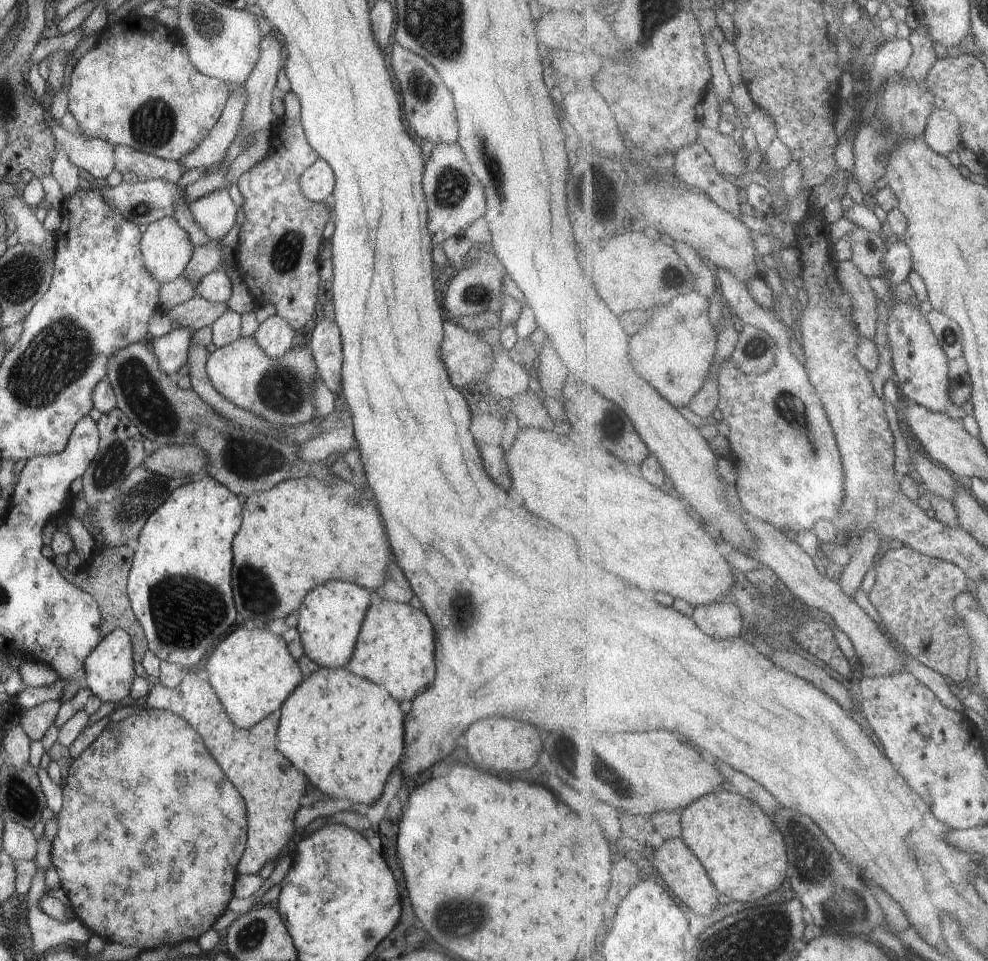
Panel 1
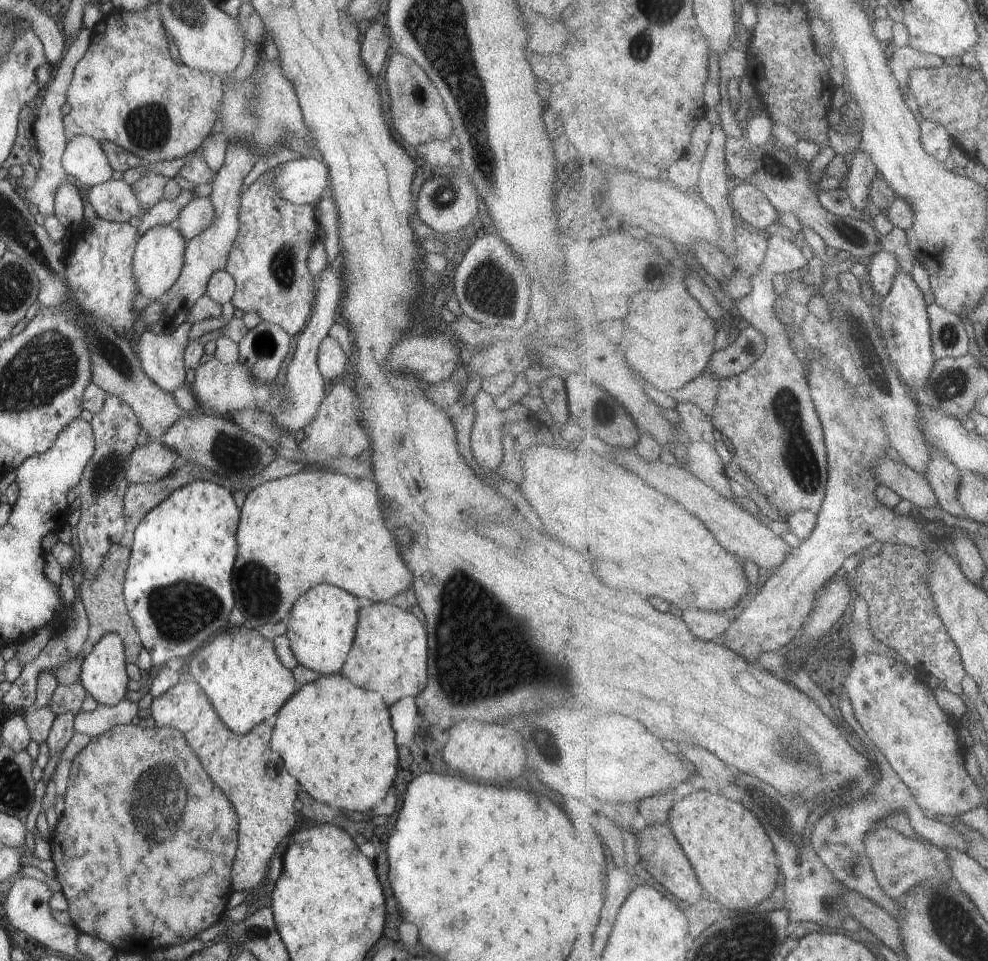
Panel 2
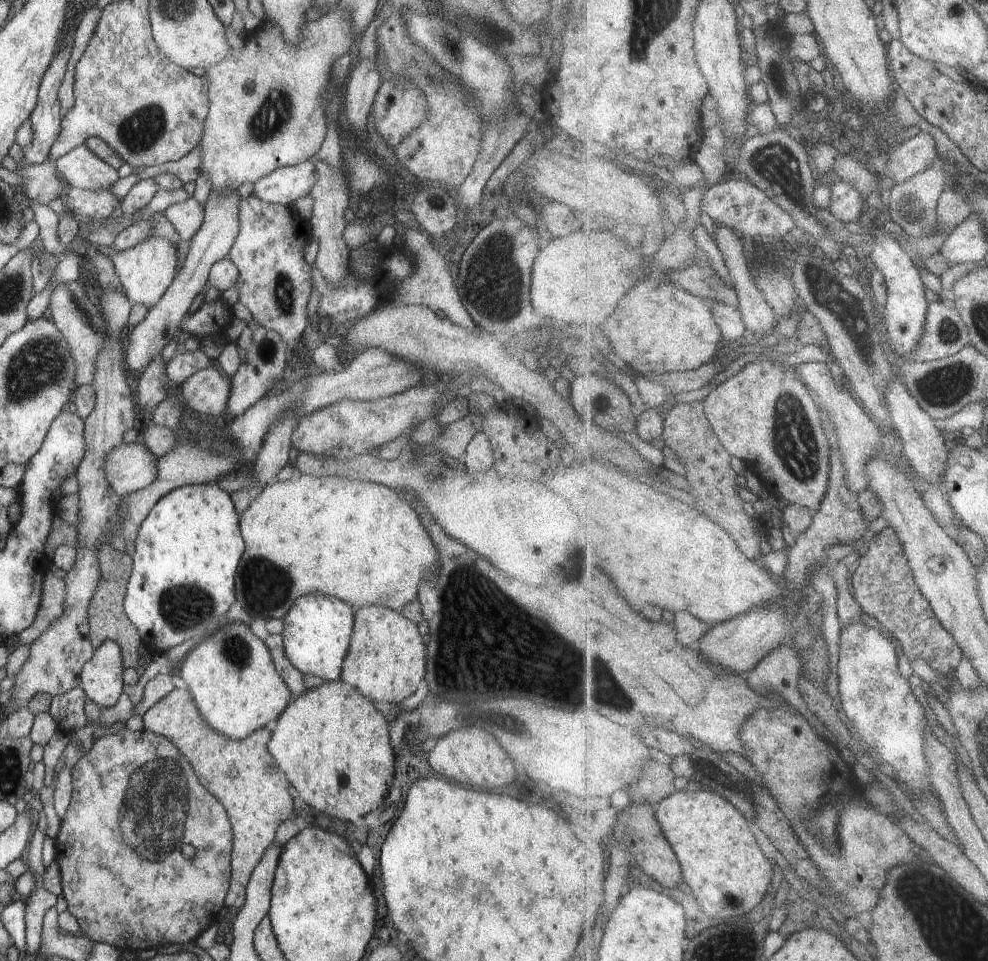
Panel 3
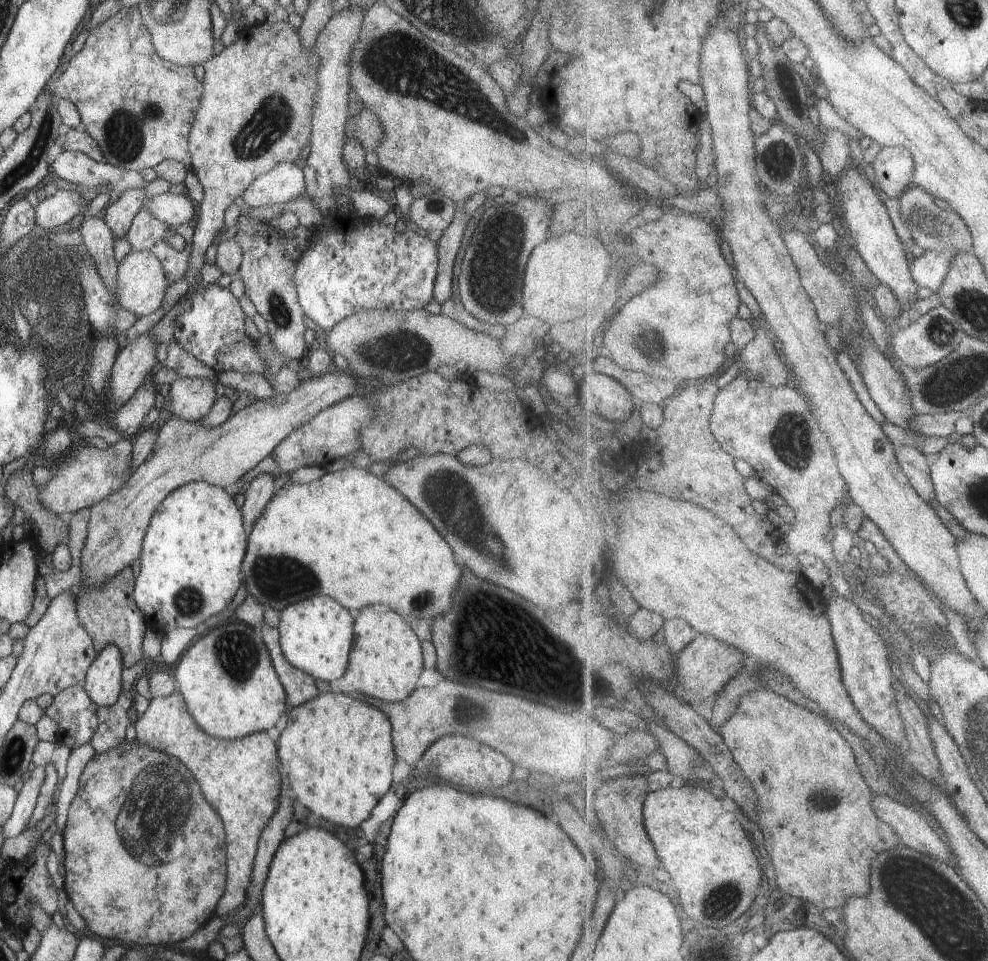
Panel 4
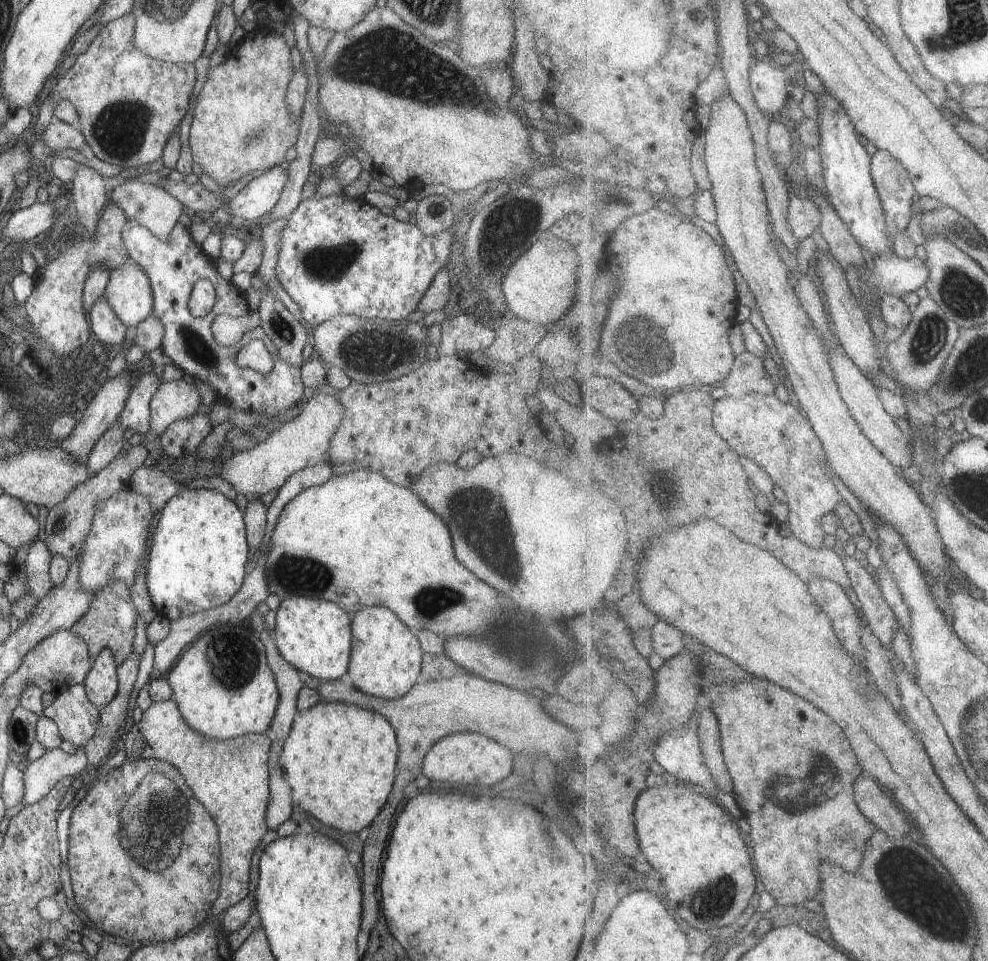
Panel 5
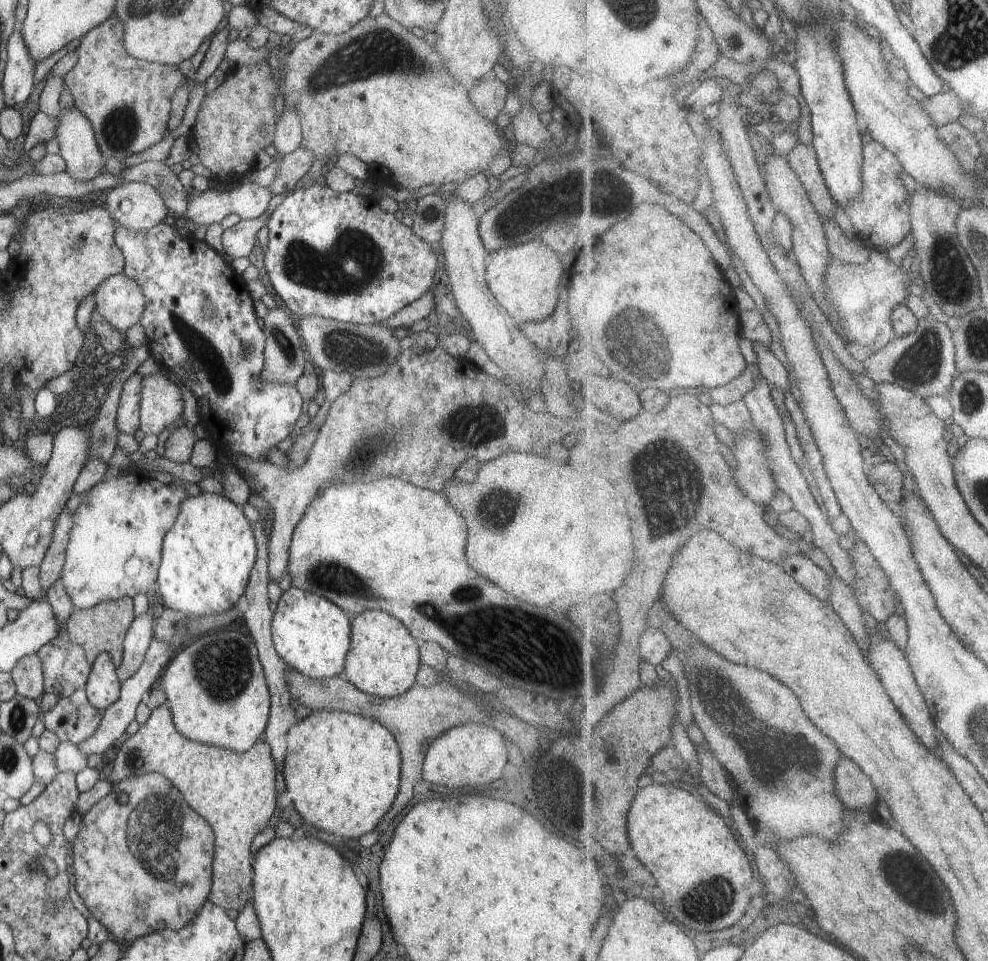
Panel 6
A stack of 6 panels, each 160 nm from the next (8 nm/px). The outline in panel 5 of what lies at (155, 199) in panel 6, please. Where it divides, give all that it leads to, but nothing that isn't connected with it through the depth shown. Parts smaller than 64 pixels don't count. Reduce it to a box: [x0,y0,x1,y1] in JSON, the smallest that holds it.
[109,179,184,240]

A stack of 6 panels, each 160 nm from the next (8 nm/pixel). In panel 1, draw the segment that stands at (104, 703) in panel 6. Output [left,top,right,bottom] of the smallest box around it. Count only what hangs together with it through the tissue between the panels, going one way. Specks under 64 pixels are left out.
[83,629,135,703]

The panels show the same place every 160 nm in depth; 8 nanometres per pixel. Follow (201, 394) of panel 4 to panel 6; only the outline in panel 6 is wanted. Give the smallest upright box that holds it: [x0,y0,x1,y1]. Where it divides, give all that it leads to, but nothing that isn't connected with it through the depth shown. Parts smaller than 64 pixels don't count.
[139,372,182,435]

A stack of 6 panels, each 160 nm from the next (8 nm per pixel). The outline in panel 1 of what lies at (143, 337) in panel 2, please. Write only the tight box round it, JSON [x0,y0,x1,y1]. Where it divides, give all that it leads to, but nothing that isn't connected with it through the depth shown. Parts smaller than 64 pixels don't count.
[148,327,191,378]

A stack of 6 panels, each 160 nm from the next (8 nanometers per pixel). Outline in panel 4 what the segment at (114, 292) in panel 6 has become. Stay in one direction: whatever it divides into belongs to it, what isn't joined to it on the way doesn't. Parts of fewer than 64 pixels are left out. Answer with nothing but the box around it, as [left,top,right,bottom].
[114,250,166,319]

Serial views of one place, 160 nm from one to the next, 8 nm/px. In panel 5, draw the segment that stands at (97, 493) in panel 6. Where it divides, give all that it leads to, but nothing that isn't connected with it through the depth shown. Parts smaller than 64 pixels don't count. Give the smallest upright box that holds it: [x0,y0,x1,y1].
[77,485,151,594]

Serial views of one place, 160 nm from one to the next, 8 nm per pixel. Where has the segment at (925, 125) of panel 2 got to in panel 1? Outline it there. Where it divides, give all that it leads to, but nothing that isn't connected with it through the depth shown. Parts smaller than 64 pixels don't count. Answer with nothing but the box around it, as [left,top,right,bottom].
[922,110,962,157]

